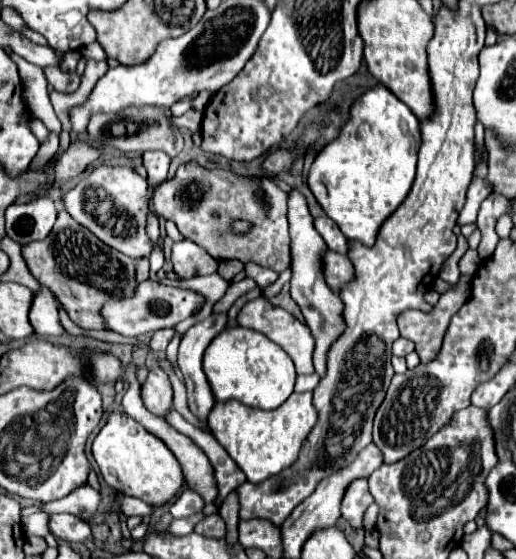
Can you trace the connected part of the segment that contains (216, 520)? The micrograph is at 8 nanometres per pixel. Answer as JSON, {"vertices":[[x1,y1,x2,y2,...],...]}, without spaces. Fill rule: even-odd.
{"vertices":[[207,515,203,521,199,521,195,525,195,531,205,535,205,537,221,539,221,537,225,537,225,523,223,523,223,519,219,515]]}

